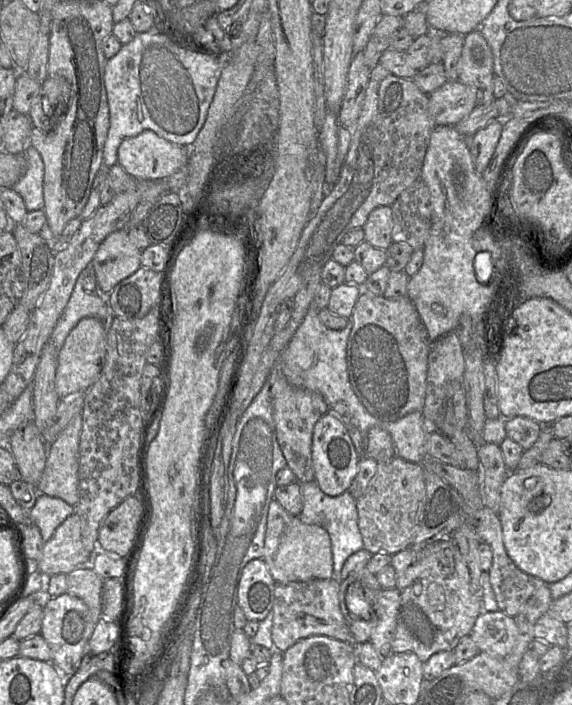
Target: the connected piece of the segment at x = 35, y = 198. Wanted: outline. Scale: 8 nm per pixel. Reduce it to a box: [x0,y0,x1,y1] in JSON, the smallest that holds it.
[12,144,44,211]

